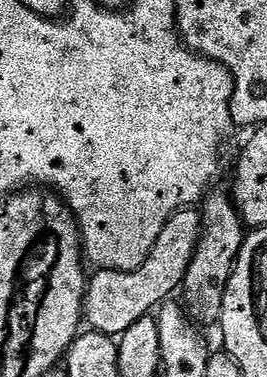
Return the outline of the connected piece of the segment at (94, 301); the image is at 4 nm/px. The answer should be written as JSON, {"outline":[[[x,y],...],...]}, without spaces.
{"outline":[[[185,209],[172,215],[158,235],[150,255],[138,270],[98,269],[85,286],[85,324],[104,335],[119,337],[141,317],[151,314],[156,305],[181,288],[202,231],[203,216],[197,210]]]}

